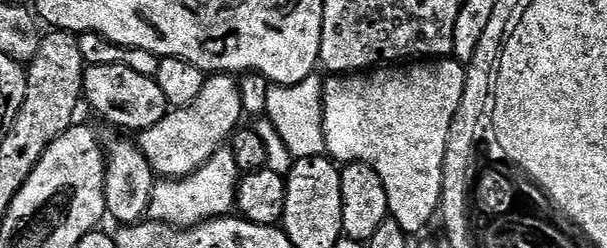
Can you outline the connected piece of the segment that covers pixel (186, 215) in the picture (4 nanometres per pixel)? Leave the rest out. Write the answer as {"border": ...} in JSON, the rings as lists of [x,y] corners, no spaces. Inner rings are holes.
{"border":[[[227,149],[217,151],[199,170],[181,179],[165,179],[153,189],[148,218],[172,227],[196,227],[206,219],[220,219],[234,210],[237,202],[239,172],[235,157]]]}

